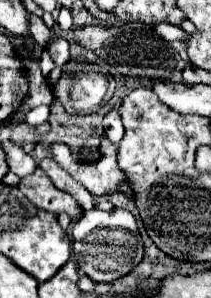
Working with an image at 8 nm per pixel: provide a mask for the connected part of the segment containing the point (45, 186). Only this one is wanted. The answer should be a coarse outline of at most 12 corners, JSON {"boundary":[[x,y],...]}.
{"boundary":[[40,167],[20,179],[18,189],[40,209],[72,221],[82,207],[54,187]]}

